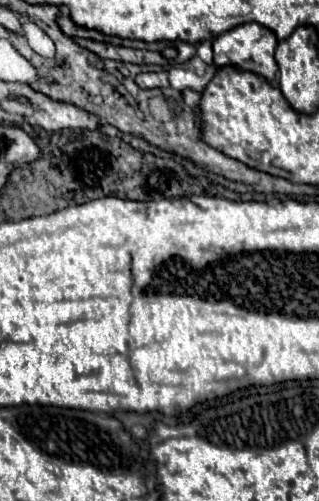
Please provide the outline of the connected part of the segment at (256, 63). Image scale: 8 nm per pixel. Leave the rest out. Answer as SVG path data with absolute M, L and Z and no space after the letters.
M250 22L250 24L240 24L220 36L214 38L212 48L214 48L214 64L216 66L224 66L224 64L234 64L240 66L244 70L254 70L256 74L264 76L268 82L274 82L276 72L278 72L278 64L274 60L274 50L276 50L278 38L272 30L268 30L266 26L258 24L258 22Z

